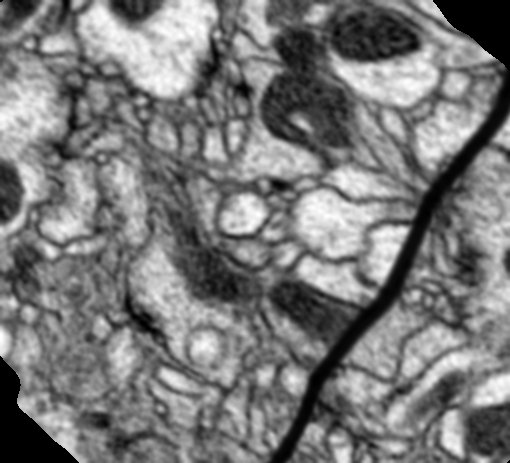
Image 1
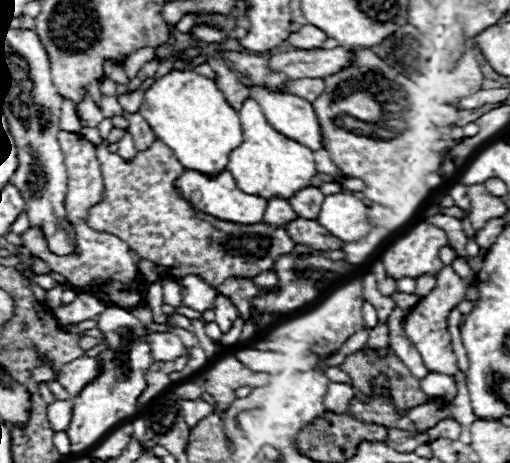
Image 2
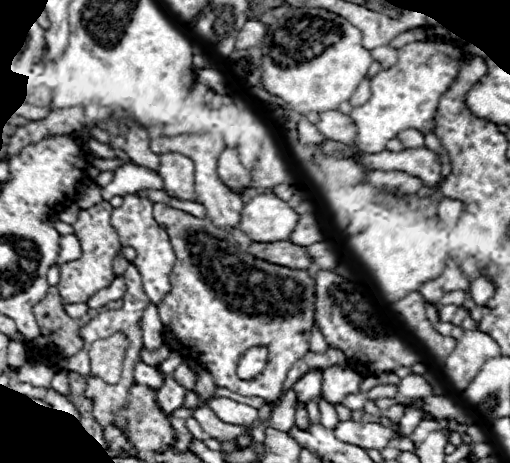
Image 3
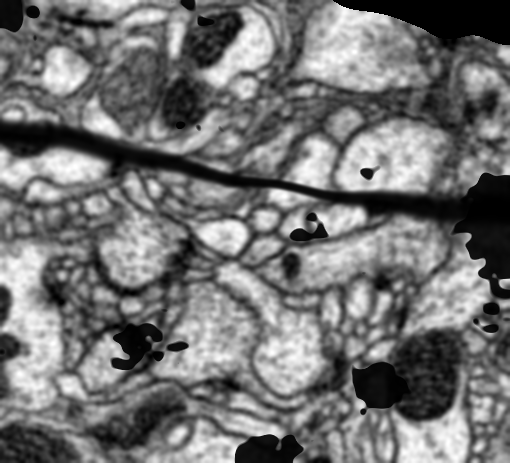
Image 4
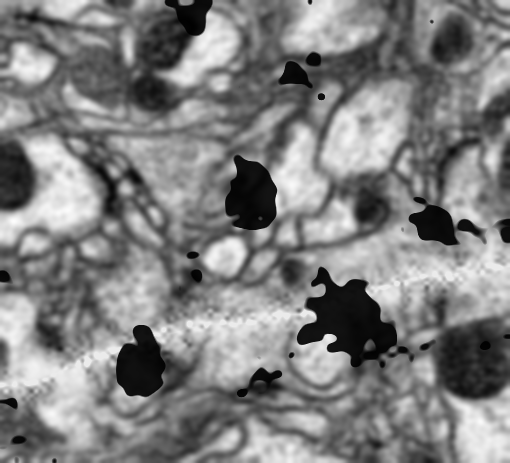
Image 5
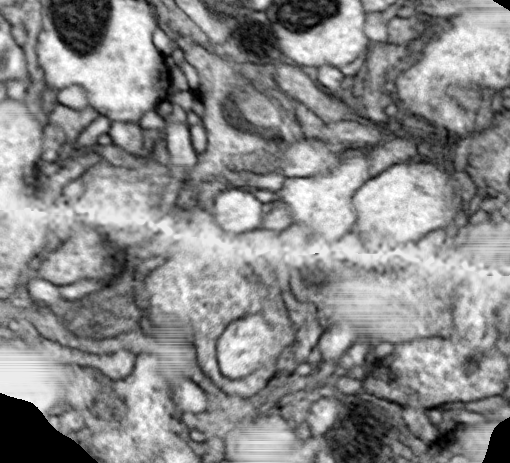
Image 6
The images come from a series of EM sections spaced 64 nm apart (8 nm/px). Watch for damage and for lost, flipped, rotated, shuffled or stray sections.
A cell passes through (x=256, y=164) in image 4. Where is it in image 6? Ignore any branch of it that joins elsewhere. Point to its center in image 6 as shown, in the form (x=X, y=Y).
(x=351, y=135)

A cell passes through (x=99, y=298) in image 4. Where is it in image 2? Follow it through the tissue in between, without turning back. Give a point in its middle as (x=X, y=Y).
(x=423, y=285)

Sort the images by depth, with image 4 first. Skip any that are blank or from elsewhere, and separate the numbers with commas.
4, 5, 6, 2, 1, 3

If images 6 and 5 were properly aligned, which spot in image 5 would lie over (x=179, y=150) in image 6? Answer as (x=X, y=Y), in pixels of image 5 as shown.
(x=147, y=238)

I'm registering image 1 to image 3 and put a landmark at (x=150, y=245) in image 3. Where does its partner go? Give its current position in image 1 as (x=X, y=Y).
(x=131, y=211)

